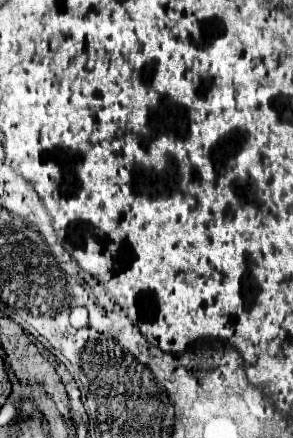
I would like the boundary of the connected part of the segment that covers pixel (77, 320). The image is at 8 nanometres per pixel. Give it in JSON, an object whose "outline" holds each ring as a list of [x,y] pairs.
{"outline":[[[76,306],[70,310],[70,324],[74,328],[82,328],[88,322],[88,310],[84,306]]]}

